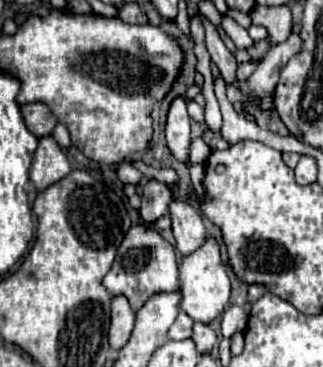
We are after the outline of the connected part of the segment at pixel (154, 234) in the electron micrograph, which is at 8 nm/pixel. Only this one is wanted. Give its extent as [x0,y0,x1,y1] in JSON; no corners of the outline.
[103,225,179,311]

